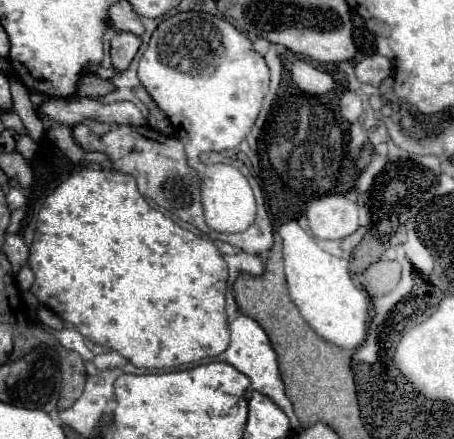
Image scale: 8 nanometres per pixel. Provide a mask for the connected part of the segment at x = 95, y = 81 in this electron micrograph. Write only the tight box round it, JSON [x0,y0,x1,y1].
[78,75,110,97]

